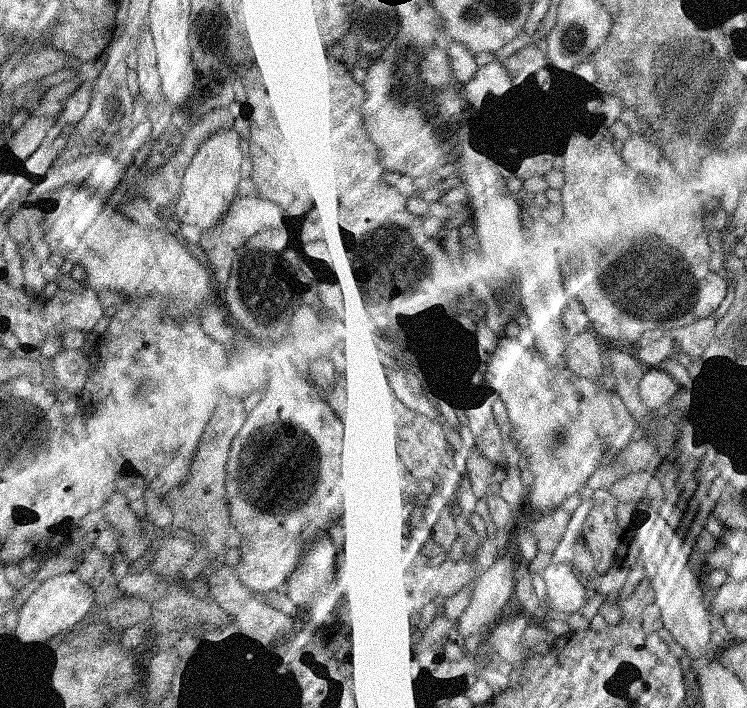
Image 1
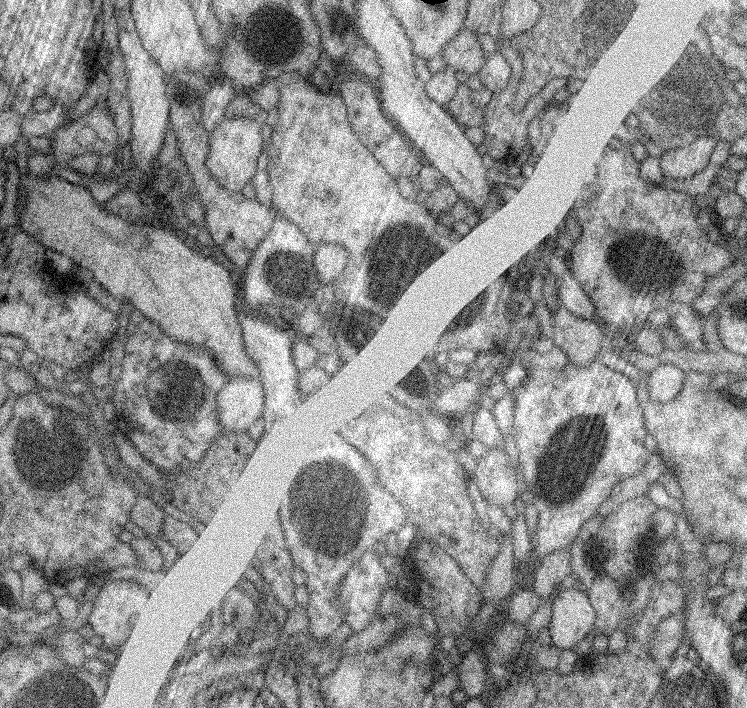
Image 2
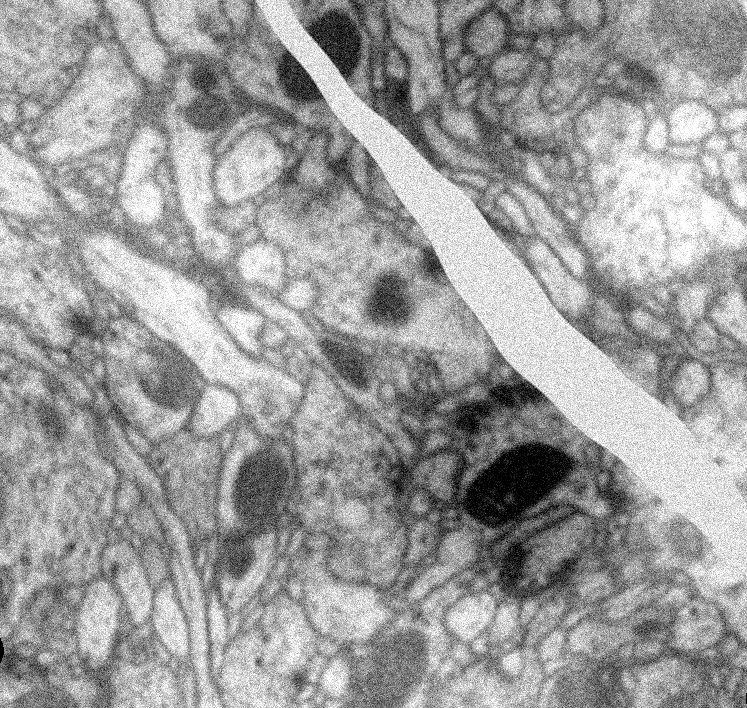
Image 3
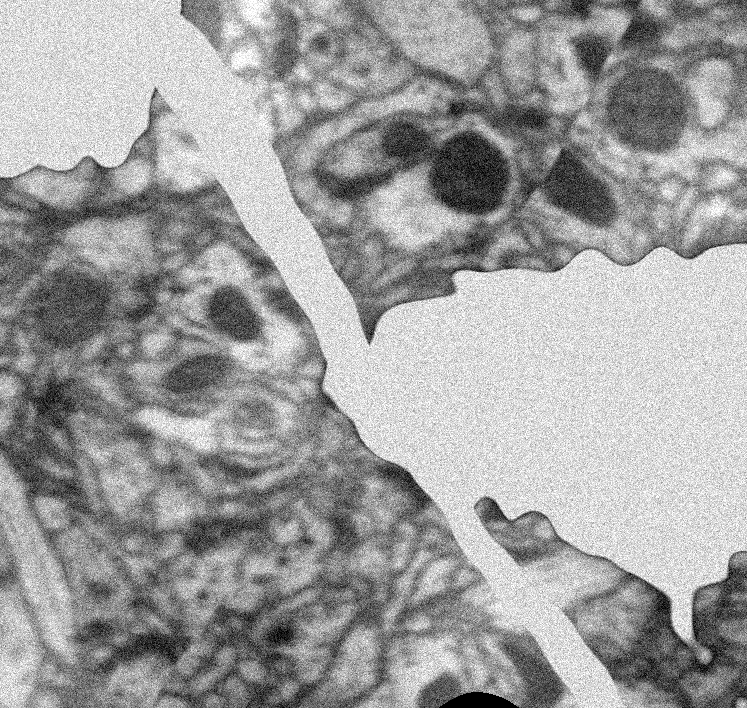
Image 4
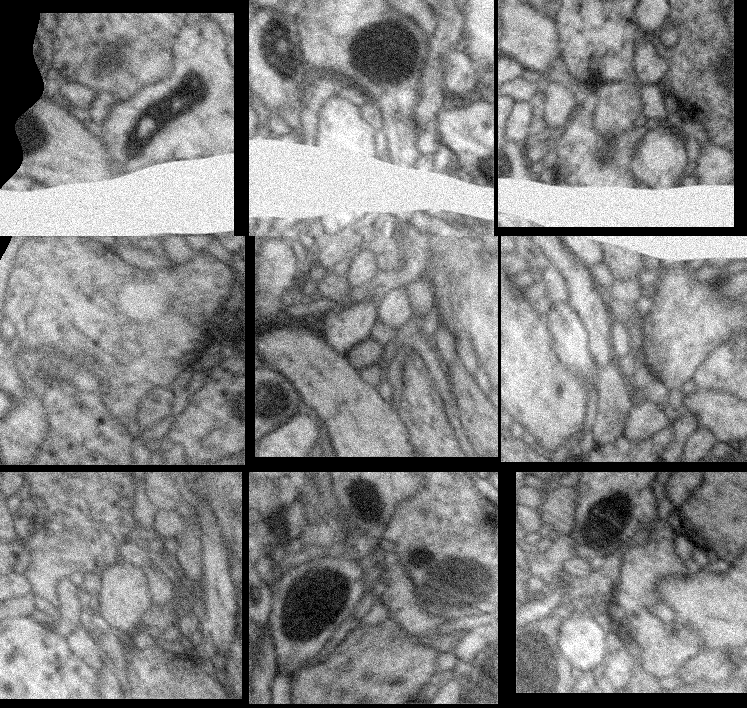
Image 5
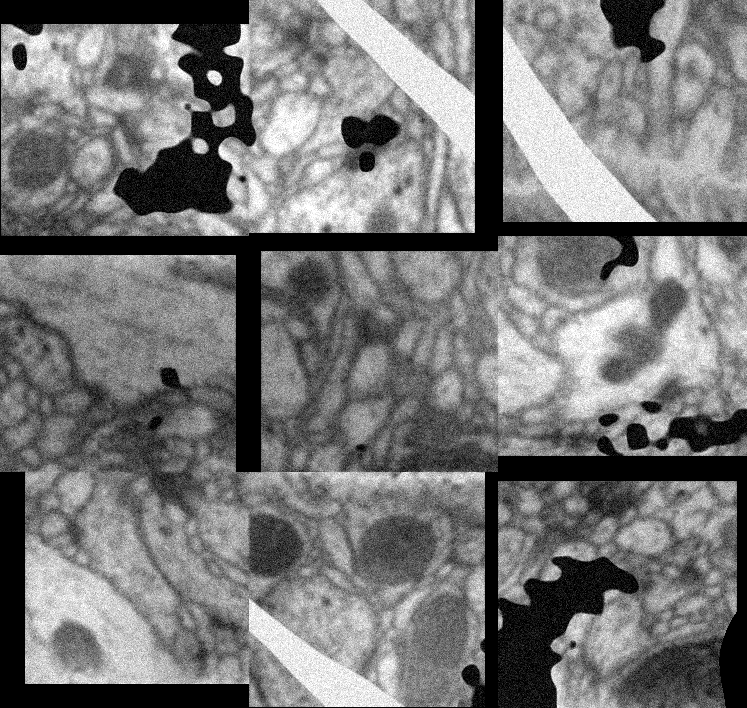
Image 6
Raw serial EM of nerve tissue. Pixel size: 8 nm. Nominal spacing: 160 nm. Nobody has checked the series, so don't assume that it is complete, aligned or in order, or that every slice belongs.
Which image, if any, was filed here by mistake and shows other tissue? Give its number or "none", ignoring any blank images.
4

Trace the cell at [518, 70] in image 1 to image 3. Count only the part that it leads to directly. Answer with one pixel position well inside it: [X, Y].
[487, 33]

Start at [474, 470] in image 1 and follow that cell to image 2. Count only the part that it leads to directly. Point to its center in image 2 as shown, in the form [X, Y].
[498, 480]

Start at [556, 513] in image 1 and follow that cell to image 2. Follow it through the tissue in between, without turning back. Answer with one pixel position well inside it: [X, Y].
[555, 569]

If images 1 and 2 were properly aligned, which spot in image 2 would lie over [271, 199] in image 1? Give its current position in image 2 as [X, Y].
[291, 197]

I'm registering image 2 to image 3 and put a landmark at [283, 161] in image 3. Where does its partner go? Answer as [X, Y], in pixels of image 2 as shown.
[264, 130]

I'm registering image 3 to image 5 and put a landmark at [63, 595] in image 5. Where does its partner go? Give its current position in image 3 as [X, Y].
[29, 634]

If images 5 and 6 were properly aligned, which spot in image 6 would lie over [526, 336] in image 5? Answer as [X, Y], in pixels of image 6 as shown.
[240, 510]

